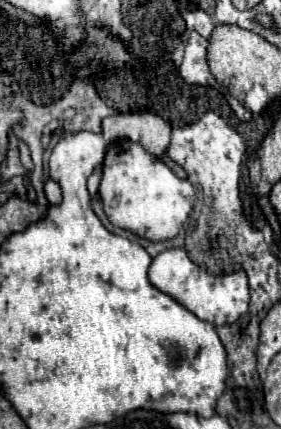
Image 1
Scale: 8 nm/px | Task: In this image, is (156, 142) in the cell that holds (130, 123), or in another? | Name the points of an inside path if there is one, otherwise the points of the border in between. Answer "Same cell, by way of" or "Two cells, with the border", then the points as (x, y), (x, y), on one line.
Same cell, by way of (154, 137)

